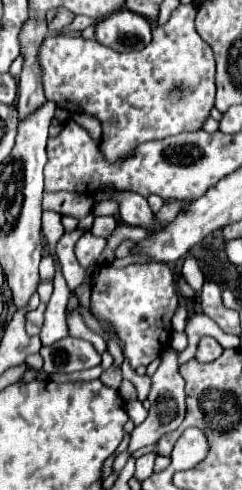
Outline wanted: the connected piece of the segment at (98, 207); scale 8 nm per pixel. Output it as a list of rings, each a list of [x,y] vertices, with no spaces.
[[[105,200],[94,205],[93,215],[96,216],[116,216],[119,213],[119,206],[113,200]]]

